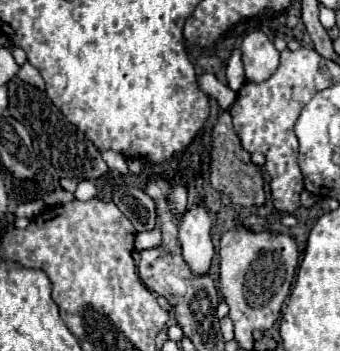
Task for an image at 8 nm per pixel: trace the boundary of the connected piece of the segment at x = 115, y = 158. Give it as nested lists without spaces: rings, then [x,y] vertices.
[[[106,149],[106,151],[100,151],[102,153],[102,159],[106,161],[106,165],[110,167],[110,169],[114,169],[114,171],[118,171],[118,173],[122,173],[122,175],[128,175],[130,171],[128,171],[128,165],[126,165],[126,161],[124,161],[124,157],[120,155],[120,153],[114,153],[114,151],[110,151],[110,149]]]

